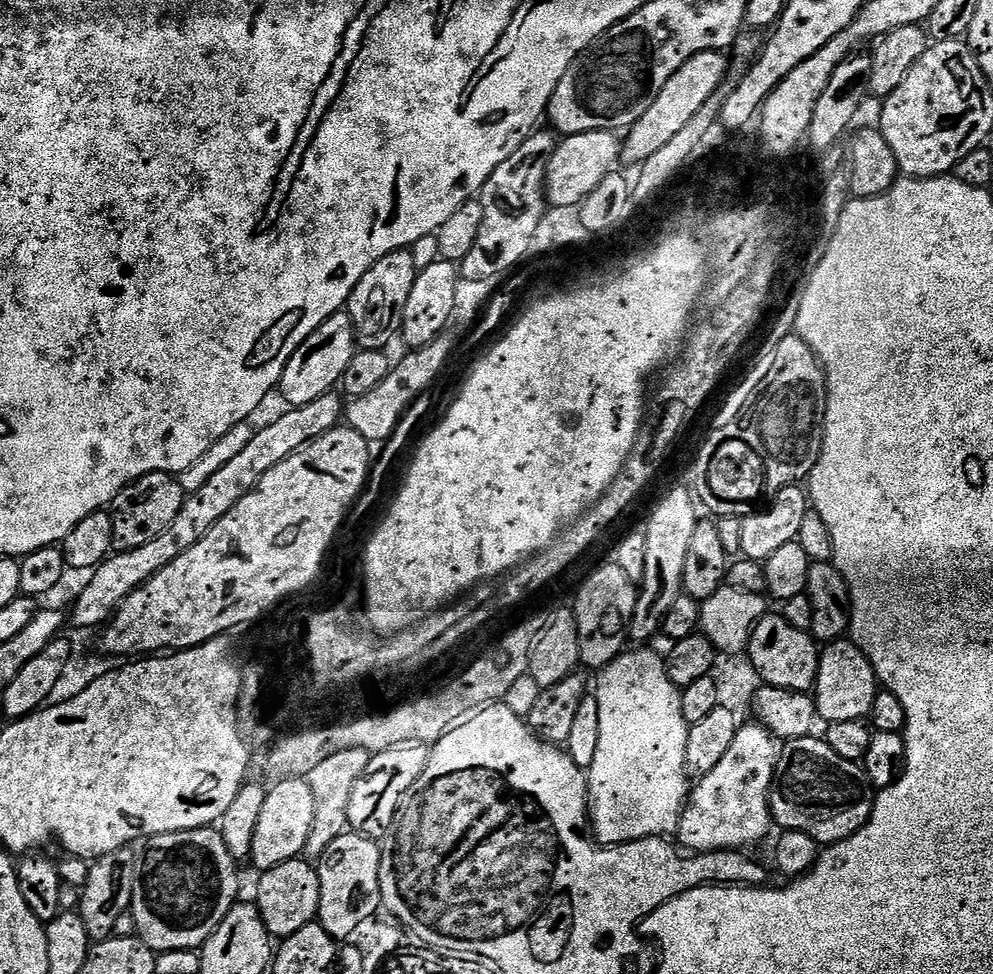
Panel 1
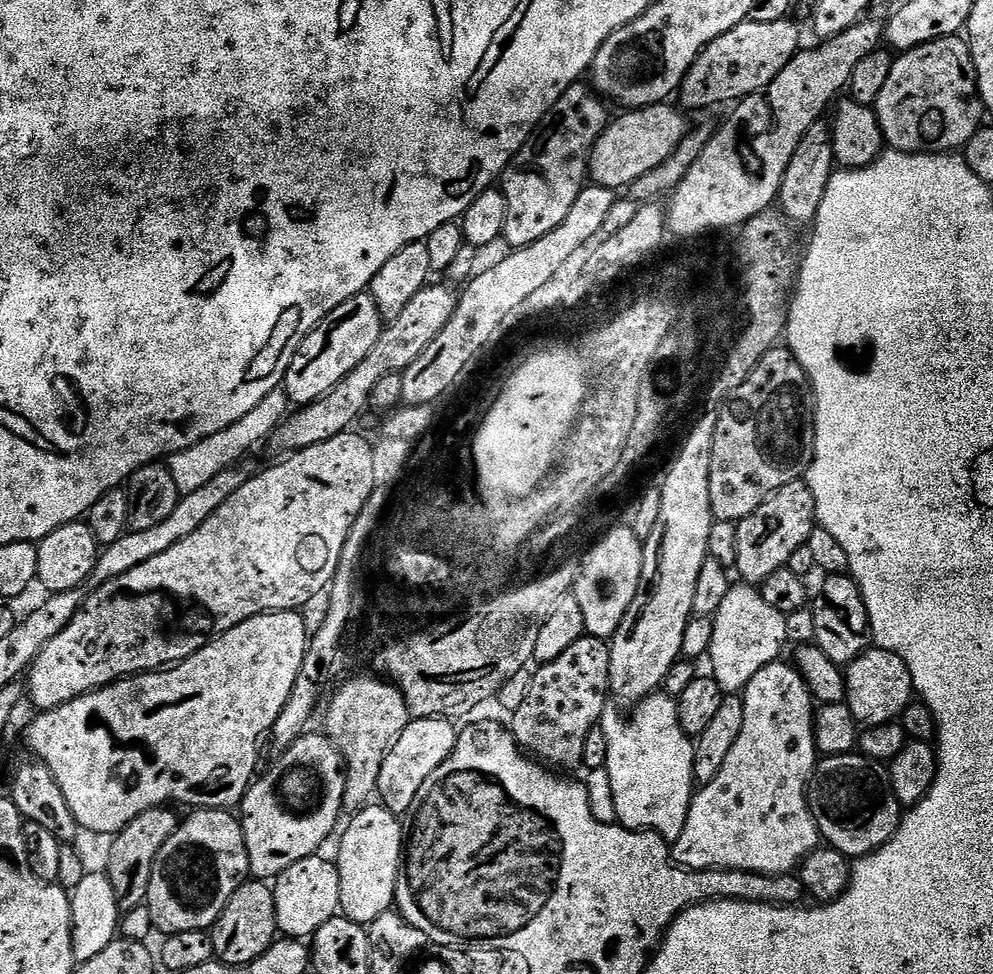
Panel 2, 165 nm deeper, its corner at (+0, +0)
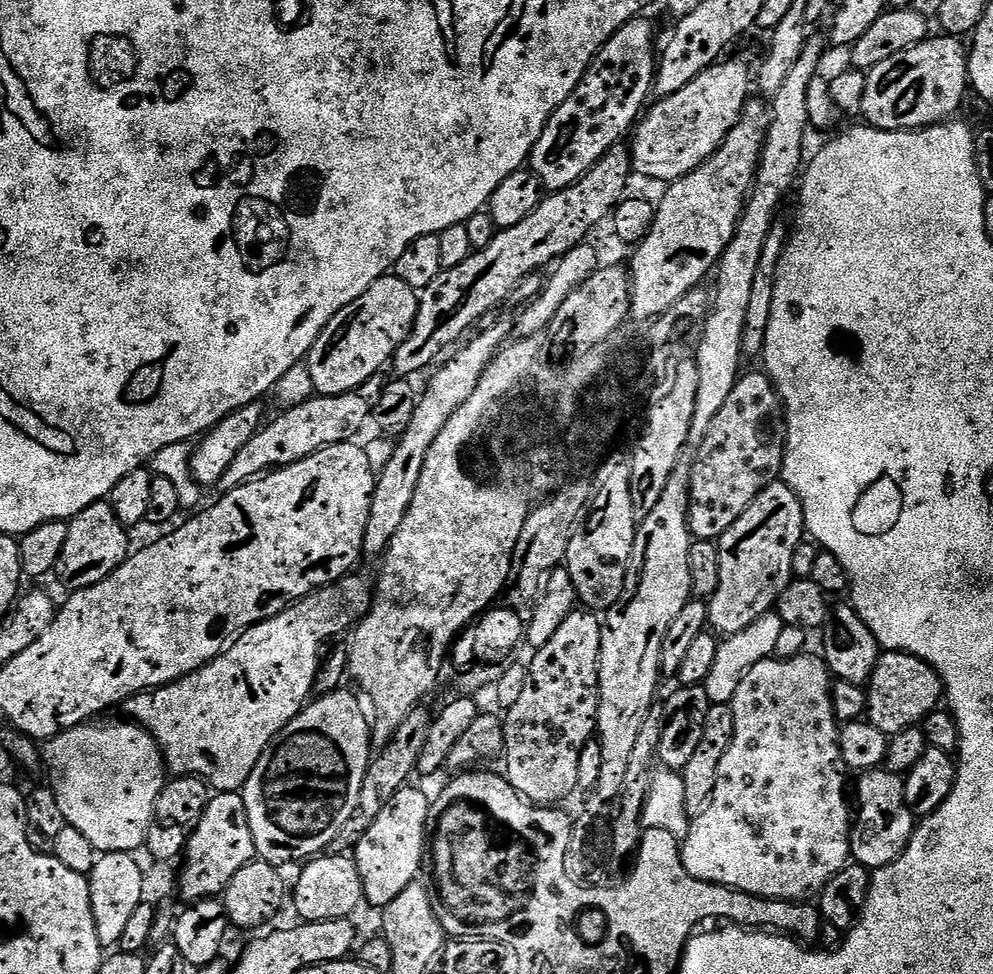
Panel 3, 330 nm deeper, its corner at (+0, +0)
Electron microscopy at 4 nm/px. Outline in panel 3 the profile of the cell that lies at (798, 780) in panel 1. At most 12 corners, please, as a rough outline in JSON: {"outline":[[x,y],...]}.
{"outline":[[864,776],[864,829],[854,848],[865,868],[908,849],[918,817],[904,776]]}

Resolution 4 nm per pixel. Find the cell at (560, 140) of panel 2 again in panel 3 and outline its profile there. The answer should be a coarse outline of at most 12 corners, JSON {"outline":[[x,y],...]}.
{"outline":[[656,28],[600,47],[532,147],[549,193],[582,179],[641,119]]}

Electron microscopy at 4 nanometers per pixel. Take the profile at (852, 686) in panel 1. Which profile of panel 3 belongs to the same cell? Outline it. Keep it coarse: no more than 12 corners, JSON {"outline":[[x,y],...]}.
{"outline":[[885,651],[866,685],[867,720],[890,738],[941,707],[925,660]]}

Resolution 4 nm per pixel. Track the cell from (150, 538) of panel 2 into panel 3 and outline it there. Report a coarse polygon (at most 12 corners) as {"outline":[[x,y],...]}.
{"outline":[[386,380],[314,394],[267,421],[221,493],[357,439]]}

